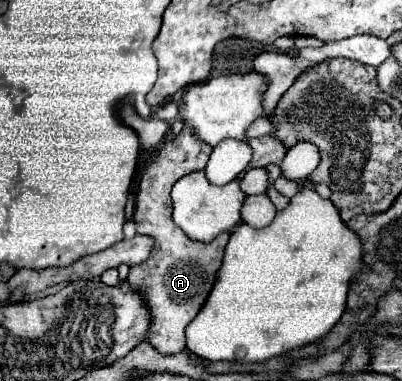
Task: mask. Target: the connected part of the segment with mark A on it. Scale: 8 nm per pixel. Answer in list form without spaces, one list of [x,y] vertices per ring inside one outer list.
[[[184,128],[178,140],[170,140],[160,148],[156,160],[146,168],[136,194],[134,222],[138,226],[138,234],[154,238],[154,246],[148,260],[130,268],[128,280],[132,288],[136,284],[136,292],[142,294],[144,304],[150,310],[148,342],[162,354],[176,354],[184,350],[186,346],[184,330],[204,306],[214,286],[214,280],[218,276],[218,270],[222,266],[224,246],[230,238],[228,232],[222,232],[212,242],[196,242],[196,240],[190,240],[182,232],[182,228],[178,228],[172,220],[170,190],[174,182],[186,174],[204,170],[210,158],[210,152],[212,152],[210,146],[194,140],[194,136],[190,136],[190,132],[186,132]]]

